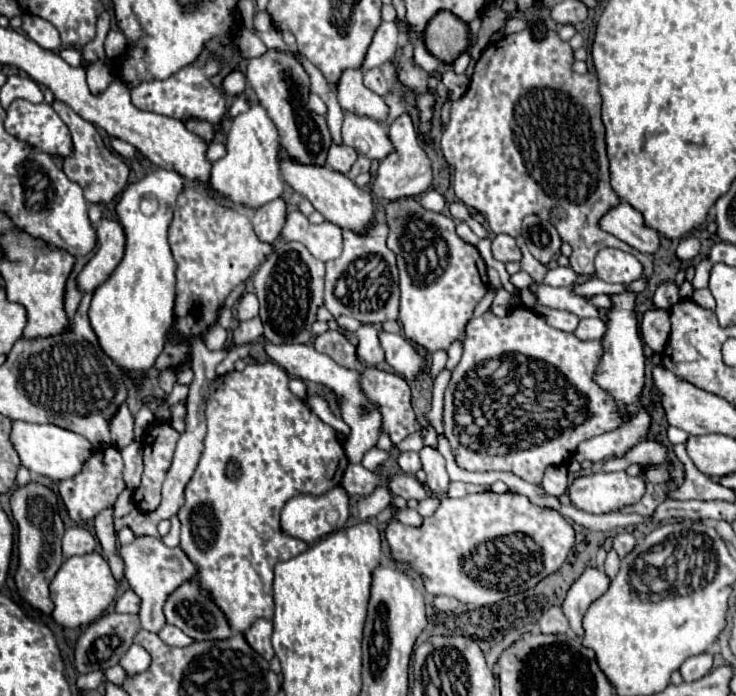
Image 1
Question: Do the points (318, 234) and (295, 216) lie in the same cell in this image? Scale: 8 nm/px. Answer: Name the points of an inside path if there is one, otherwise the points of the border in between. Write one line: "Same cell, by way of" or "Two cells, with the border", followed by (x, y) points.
Same cell, by way of (305, 226)

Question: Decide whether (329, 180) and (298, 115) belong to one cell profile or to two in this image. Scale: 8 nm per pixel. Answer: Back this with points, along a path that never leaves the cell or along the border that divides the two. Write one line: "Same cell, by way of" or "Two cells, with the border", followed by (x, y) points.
Two cells, with the border (281, 148), (283, 148), (285, 156), (291, 157), (291, 160), (299, 161), (299, 164), (316, 164), (320, 167), (322, 165), (327, 165)

